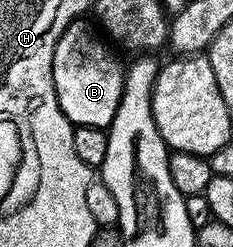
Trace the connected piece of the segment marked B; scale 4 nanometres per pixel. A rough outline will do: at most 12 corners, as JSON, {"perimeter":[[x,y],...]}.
{"perimeter":[[93,45],[53,56],[60,109],[76,128],[112,128],[125,69]]}

